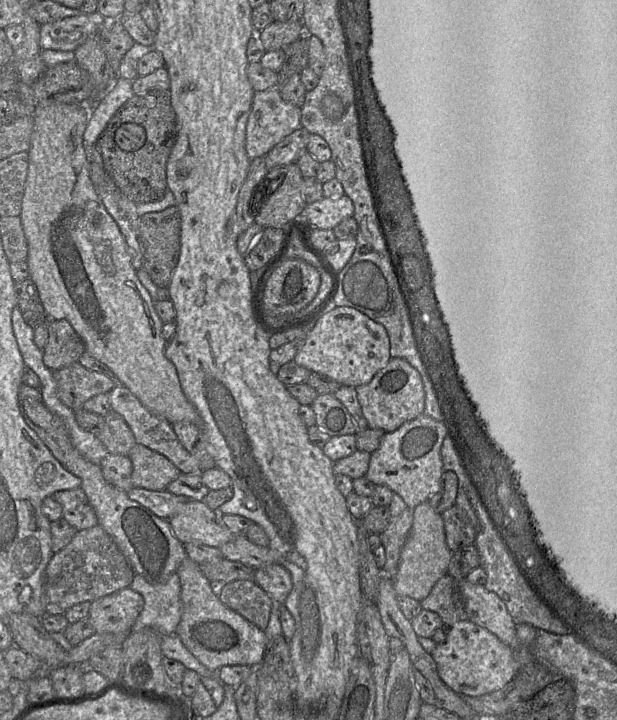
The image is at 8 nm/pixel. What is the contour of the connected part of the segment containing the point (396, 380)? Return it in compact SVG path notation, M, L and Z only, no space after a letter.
M391 358L372 380L355 388L362 414L370 429L393 432L425 410L425 391L419 372L404 359Z

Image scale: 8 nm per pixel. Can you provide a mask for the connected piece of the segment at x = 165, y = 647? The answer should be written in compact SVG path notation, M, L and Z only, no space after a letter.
M177 571L160 584L150 583L143 576L135 574L129 588L141 594L144 599L144 607L131 631L139 631L146 627L156 630L161 636L161 650L164 657L181 662L188 670L197 672L200 677L217 677L218 679L218 671L211 671L204 666L184 646L176 634L182 616L181 584Z

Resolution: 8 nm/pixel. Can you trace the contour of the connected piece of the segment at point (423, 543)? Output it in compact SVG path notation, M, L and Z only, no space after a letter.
M442 491L413 509L413 523L401 550L397 572L391 578L398 596L410 596L416 600L426 599L436 583L448 574L453 552L446 542L442 513L437 511Z

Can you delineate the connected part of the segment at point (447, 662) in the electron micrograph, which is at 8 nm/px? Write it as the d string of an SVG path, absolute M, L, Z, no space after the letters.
M470 620L450 626L445 641L438 643L431 655L441 680L460 696L477 697L500 690L521 670L516 649Z

